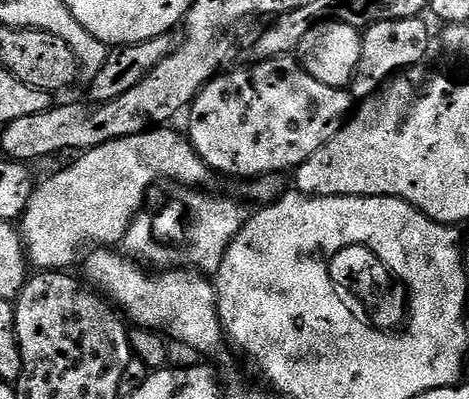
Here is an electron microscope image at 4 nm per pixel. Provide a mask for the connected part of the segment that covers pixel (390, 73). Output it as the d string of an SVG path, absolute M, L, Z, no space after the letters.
M423 19L391 20L372 24L362 32L362 58L358 62L358 70L354 74L350 85L353 101L359 102L366 97L374 95L382 85L387 84L393 76L399 76L425 62L424 55L428 52L428 28L423 24Z

